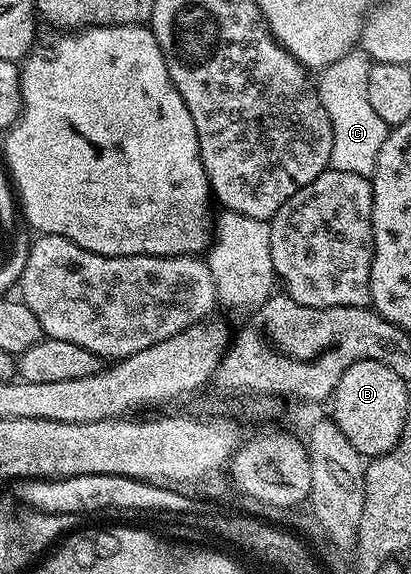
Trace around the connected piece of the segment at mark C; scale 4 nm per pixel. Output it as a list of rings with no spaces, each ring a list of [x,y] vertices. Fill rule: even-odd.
[[[355,48],[347,56],[324,67],[320,71],[321,79],[316,79],[315,82],[315,89],[321,98],[323,108],[327,108],[327,116],[331,116],[333,143],[329,165],[339,172],[372,175],[375,164],[379,160],[379,152],[385,143],[385,137],[391,129],[387,123],[379,120],[367,96],[367,76],[370,65],[371,59],[364,49]]]

